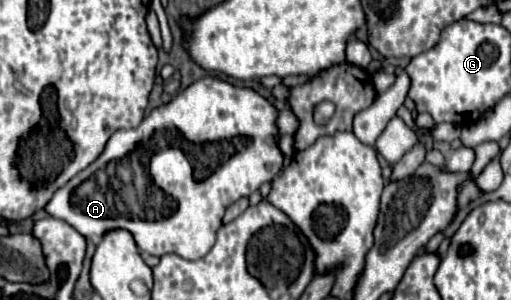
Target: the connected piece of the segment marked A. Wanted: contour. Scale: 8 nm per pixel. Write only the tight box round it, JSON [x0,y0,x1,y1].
[45,75,283,261]

